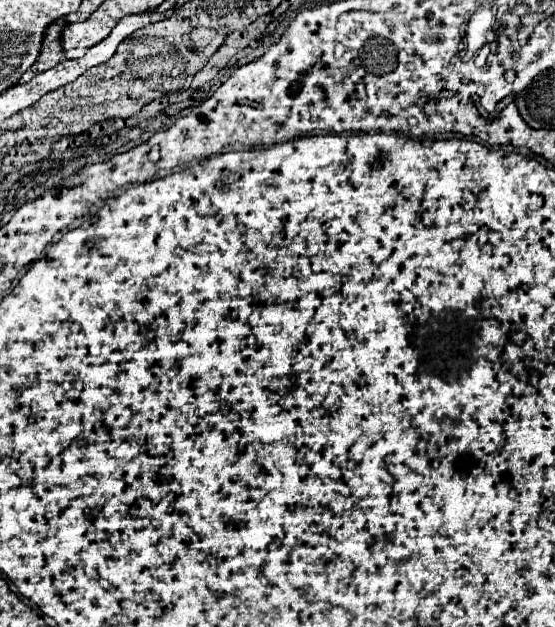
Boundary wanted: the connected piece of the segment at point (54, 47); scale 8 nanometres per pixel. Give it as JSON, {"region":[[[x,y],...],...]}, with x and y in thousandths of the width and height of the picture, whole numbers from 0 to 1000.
{"region":[[[99,32],[92,41],[85,41],[85,48],[77,54],[77,73],[74,73],[70,93],[38,121],[38,131],[52,131],[70,115],[99,108],[114,96],[114,86],[110,86],[110,48],[114,48],[114,41],[117,41],[117,32]]]}

